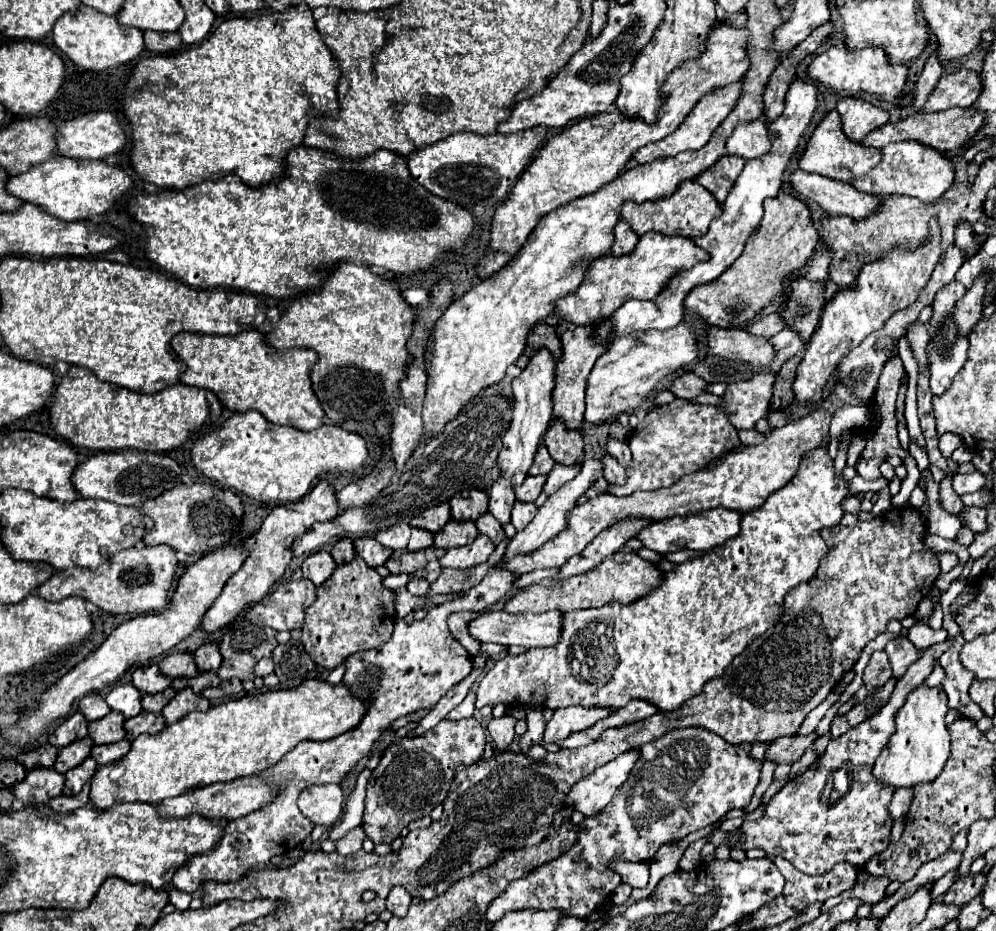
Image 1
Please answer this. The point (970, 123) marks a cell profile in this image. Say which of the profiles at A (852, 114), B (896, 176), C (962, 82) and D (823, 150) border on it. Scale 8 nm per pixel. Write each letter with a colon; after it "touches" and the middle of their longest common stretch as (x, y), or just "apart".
A: touches (873, 129)
B: touches (920, 142)
C: touches (944, 109)
D: touches (870, 146)

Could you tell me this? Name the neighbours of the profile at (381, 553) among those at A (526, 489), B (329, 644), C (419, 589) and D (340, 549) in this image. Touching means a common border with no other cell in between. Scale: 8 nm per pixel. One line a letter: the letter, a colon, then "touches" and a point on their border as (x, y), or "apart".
A: apart
B: touches (365, 562)
C: apart
D: touches (354, 546)

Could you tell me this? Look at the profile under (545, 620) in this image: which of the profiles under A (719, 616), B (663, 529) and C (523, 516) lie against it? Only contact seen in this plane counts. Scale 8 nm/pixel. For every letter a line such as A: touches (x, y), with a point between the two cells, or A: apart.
A: touches (556, 641)
B: apart
C: apart

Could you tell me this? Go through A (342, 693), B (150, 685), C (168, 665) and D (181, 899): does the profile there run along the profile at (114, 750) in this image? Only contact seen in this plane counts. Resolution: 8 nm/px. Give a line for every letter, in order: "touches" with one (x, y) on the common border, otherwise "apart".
A: touches (118, 759)
B: apart
C: apart
D: apart

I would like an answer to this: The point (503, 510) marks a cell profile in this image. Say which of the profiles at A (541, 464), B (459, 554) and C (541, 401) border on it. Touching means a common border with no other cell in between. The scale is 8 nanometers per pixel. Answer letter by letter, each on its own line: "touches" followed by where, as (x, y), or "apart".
A: apart
B: apart
C: touches (508, 480)

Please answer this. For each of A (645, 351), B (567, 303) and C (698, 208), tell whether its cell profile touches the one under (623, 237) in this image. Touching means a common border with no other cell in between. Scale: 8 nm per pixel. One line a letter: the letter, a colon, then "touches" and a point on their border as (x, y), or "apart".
A: apart
B: touches (626, 253)
C: touches (630, 226)

